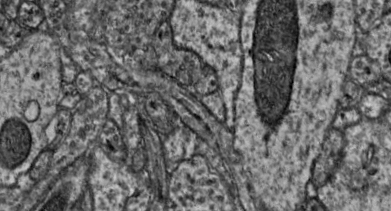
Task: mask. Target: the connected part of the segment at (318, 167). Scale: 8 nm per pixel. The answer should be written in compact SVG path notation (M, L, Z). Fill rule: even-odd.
M330 127L319 156L314 162L311 182L315 187L323 185L331 176L341 157L344 136L341 130Z

